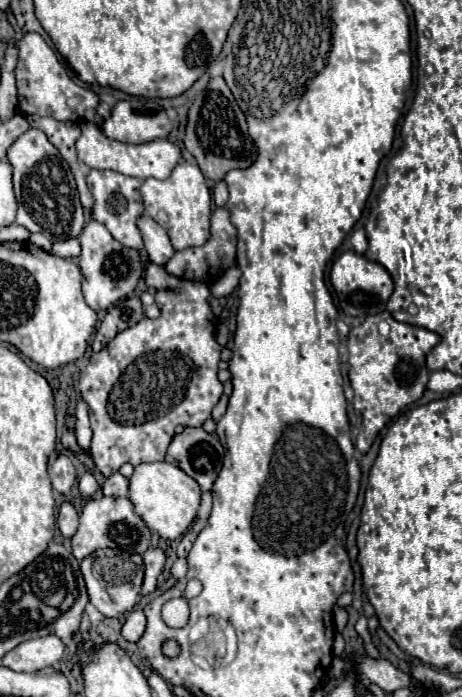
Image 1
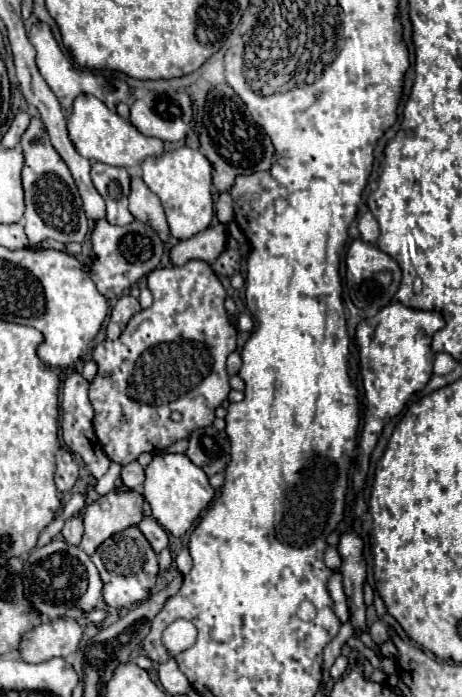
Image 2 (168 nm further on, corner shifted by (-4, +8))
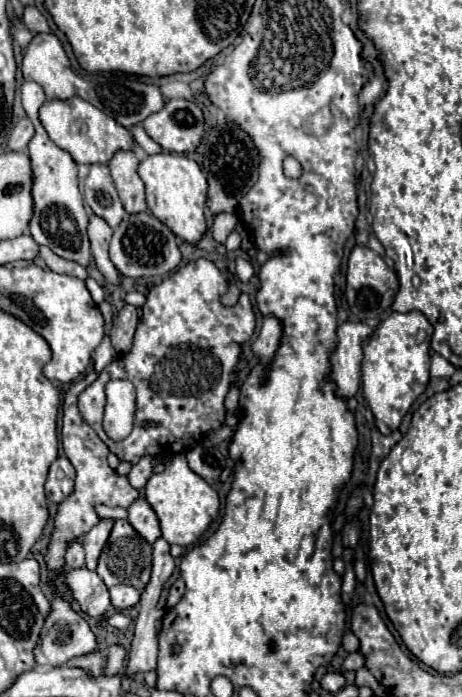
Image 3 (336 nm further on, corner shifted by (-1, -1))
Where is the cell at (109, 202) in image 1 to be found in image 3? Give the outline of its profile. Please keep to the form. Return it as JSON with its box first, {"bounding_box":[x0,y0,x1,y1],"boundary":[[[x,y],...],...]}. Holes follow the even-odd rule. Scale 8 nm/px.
{"bounding_box":[83,165,125,227],"boundary":[[[91,165],[91,171],[83,183],[83,197],[91,211],[105,219],[109,227],[117,227],[125,215],[123,203],[113,187],[107,165]]]}

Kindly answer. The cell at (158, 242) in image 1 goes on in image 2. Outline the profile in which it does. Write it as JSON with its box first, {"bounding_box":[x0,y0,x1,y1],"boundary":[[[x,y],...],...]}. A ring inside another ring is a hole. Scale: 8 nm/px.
{"bounding_box":[130,178,170,242],"boundary":[[[132,178],[130,212],[136,220],[154,228],[162,242],[168,242],[170,228],[168,228],[168,222],[166,222],[162,202],[160,202],[160,198],[156,198],[156,194],[152,194],[148,190],[148,186],[144,186],[144,182],[140,178]]]}

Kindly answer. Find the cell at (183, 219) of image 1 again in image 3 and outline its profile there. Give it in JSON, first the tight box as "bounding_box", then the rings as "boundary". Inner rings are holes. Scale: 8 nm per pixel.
{"bounding_box":[139,153,207,243],"boundary":[[[159,153],[149,155],[139,163],[139,177],[145,183],[145,195],[149,211],[161,219],[179,239],[197,243],[205,233],[205,201],[207,201],[207,179],[201,167],[185,155]]]}

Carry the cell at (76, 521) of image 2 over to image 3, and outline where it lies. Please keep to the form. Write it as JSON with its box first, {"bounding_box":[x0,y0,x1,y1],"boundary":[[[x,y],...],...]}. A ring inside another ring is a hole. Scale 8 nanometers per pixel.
{"bounding_box":[65,541,85,569],"boundary":[[[75,541],[75,543],[69,545],[65,561],[67,561],[69,569],[81,569],[81,567],[85,567],[85,553],[83,553],[83,547],[81,547],[79,541]]]}

